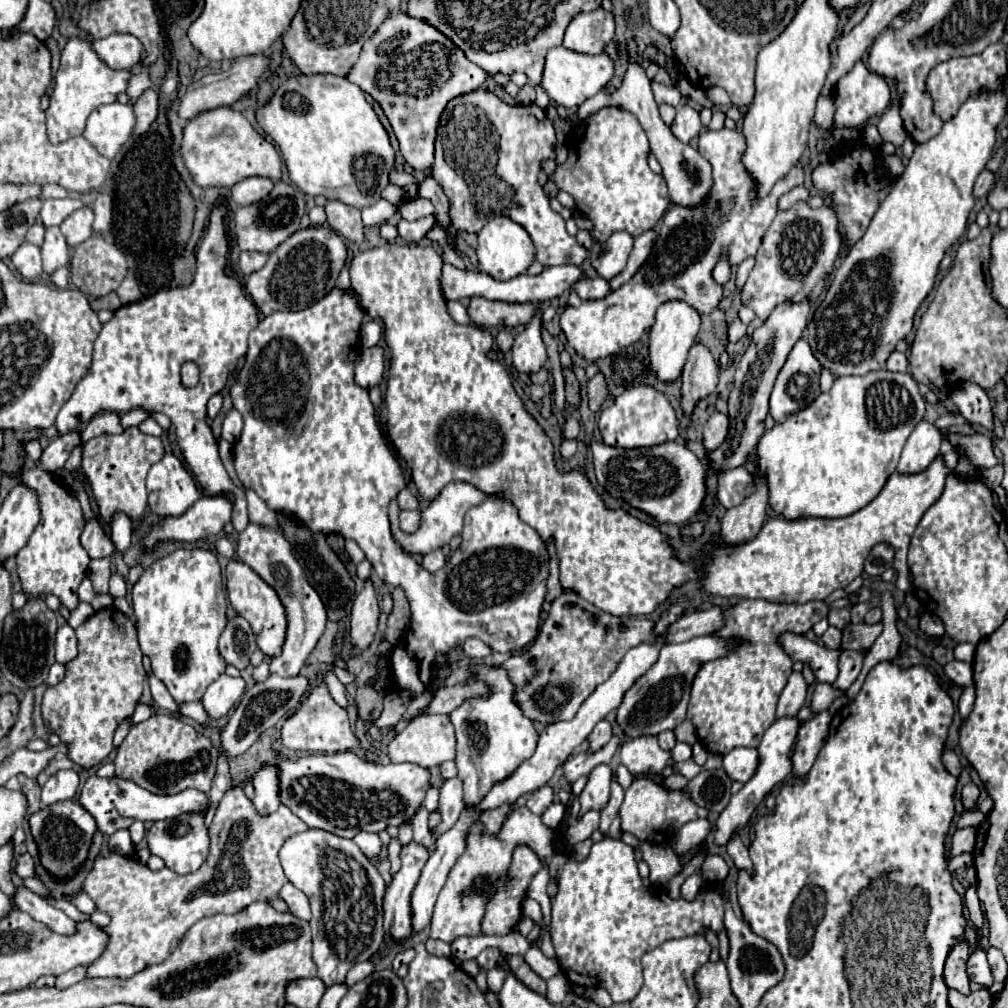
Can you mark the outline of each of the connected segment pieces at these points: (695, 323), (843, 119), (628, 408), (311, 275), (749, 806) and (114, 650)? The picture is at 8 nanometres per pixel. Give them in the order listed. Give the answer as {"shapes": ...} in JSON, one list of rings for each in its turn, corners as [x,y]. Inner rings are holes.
{"shapes":[[[[669,300],[657,308],[655,324],[649,330],[649,360],[659,380],[675,380],[681,374],[689,348],[695,344],[699,324],[699,312],[695,312],[695,308],[691,308],[685,300]]],[[[863,62],[837,82],[835,88],[835,126],[857,128],[875,114],[881,114],[891,100],[885,78],[871,72]]],[[[649,384],[631,386],[615,398],[609,408],[601,412],[601,436],[607,446],[617,448],[647,448],[675,440],[679,436],[679,424],[673,406],[663,392],[655,390]]],[[[327,224],[309,226],[279,244],[279,248],[275,248],[275,252],[269,256],[269,266],[265,266],[267,270],[261,268],[253,272],[245,282],[245,290],[265,316],[277,310],[303,310],[319,302],[335,288],[345,260],[347,248],[337,232],[333,232]]],[[[783,716],[783,718],[777,718],[765,732],[761,744],[759,744],[759,768],[755,772],[755,776],[731,798],[729,806],[721,812],[721,816],[717,818],[715,822],[715,842],[721,846],[721,844],[727,844],[729,838],[737,832],[741,832],[741,828],[749,822],[751,814],[755,812],[755,808],[759,806],[759,802],[765,798],[765,794],[771,792],[771,788],[775,784],[779,784],[781,780],[785,780],[785,776],[791,774],[791,760],[789,760],[789,750],[795,742],[795,736],[797,736],[797,728],[799,728],[799,720],[797,716]]],[[[105,608],[95,612],[91,618],[87,618],[77,628],[77,640],[79,640],[79,656],[67,664],[67,676],[57,686],[49,686],[43,696],[43,720],[49,726],[51,732],[59,734],[63,742],[69,744],[69,756],[73,762],[77,762],[83,768],[95,766],[101,760],[107,758],[107,754],[113,750],[113,732],[117,724],[131,716],[135,710],[135,704],[141,698],[143,682],[145,682],[145,668],[141,664],[141,648],[137,642],[137,632],[133,622],[119,612],[117,608]]]]}

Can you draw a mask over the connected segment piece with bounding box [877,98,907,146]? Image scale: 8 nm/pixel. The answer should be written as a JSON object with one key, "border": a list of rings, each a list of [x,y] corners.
{"border":[[[897,98],[893,100],[893,106],[883,112],[881,122],[877,124],[877,128],[881,128],[881,134],[883,134],[885,142],[893,142],[895,146],[903,144],[903,140],[907,138],[907,134],[905,134],[905,128],[903,128],[903,120],[899,116]]]}

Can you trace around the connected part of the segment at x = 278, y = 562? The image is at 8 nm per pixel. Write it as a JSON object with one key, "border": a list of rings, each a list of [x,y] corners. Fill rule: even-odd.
{"border":[[[249,524],[241,534],[237,542],[237,556],[241,562],[251,566],[277,594],[285,608],[287,616],[287,636],[285,644],[279,656],[271,658],[271,672],[279,676],[297,676],[303,664],[307,662],[309,654],[313,652],[317,640],[325,632],[327,626],[327,610],[323,608],[323,602],[319,600],[319,594],[315,588],[311,588],[301,564],[297,562],[293,548],[289,540],[279,532],[271,530],[259,524]]]}

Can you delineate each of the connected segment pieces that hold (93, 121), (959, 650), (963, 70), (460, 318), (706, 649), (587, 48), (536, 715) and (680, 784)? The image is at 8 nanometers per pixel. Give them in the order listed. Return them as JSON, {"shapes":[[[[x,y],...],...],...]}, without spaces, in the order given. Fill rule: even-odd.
{"shapes":[[[[105,104],[91,112],[83,136],[109,160],[133,136],[135,112],[129,104]]],[[[961,643],[953,650],[956,660],[972,663],[975,657],[976,646],[971,643]]],[[[995,42],[985,48],[981,56],[965,56],[965,58],[953,58],[949,62],[943,62],[935,66],[927,76],[927,90],[933,98],[935,114],[943,120],[949,120],[957,114],[959,106],[969,98],[975,96],[983,88],[995,88],[997,78],[1007,72],[1007,46],[1003,42]]],[[[449,300],[447,302],[447,308],[449,308],[449,314],[453,316],[453,320],[457,324],[467,324],[467,308],[461,304],[461,302],[455,302],[455,300]]],[[[699,636],[691,638],[683,644],[665,644],[661,648],[659,660],[633,684],[631,690],[627,690],[619,710],[617,710],[617,722],[623,728],[625,738],[635,738],[643,734],[661,734],[665,730],[675,730],[685,716],[687,716],[687,704],[691,698],[691,684],[701,668],[701,664],[709,660],[717,660],[727,656],[737,644],[741,644],[741,638],[725,638],[725,636]]],[[[597,8],[587,14],[577,14],[567,26],[563,46],[581,54],[601,54],[615,36],[613,14]]],[[[575,592],[561,594],[553,602],[531,650],[503,662],[511,682],[517,686],[515,702],[533,722],[553,724],[571,720],[583,700],[611,676],[625,652],[639,642],[653,638],[651,630],[651,620],[611,616],[581,596],[575,596]]],[[[677,772],[677,774],[667,776],[663,784],[665,784],[665,788],[669,788],[669,790],[681,790],[681,788],[685,788],[685,786],[687,786],[687,782],[689,782],[689,780],[687,780],[683,774],[679,774],[679,772]]]]}

